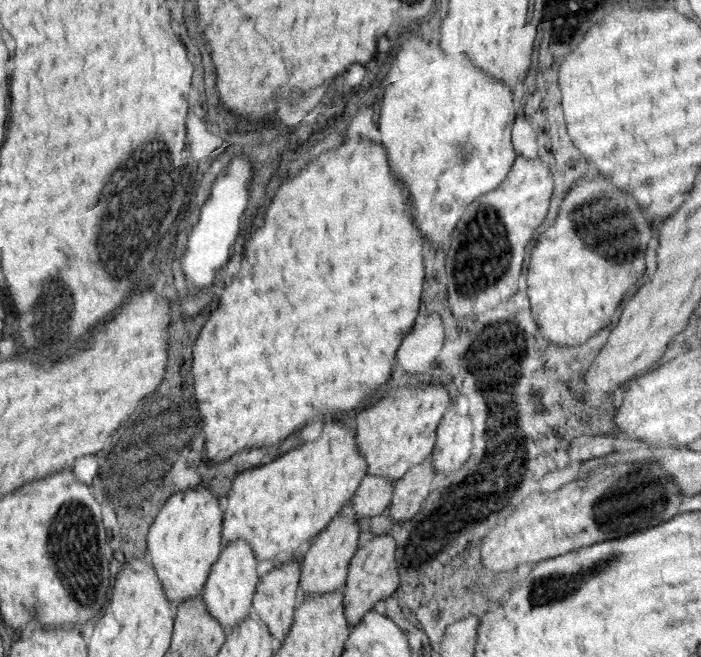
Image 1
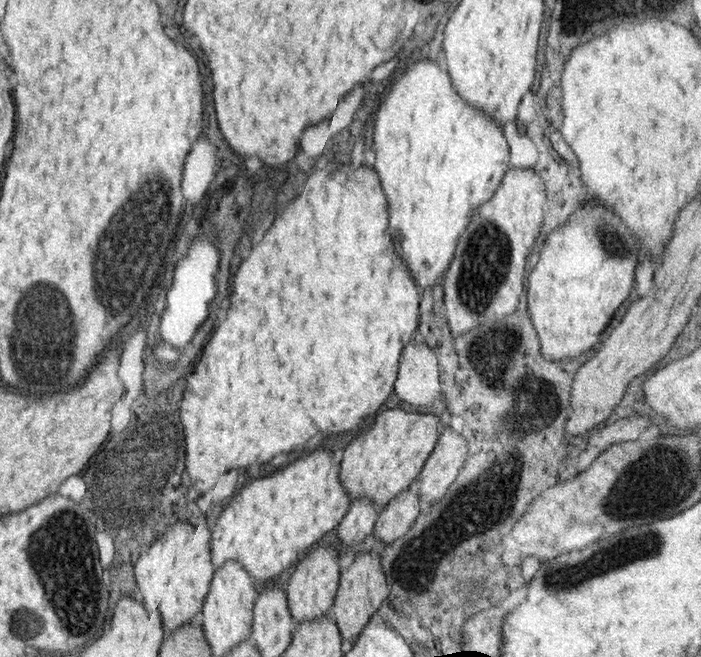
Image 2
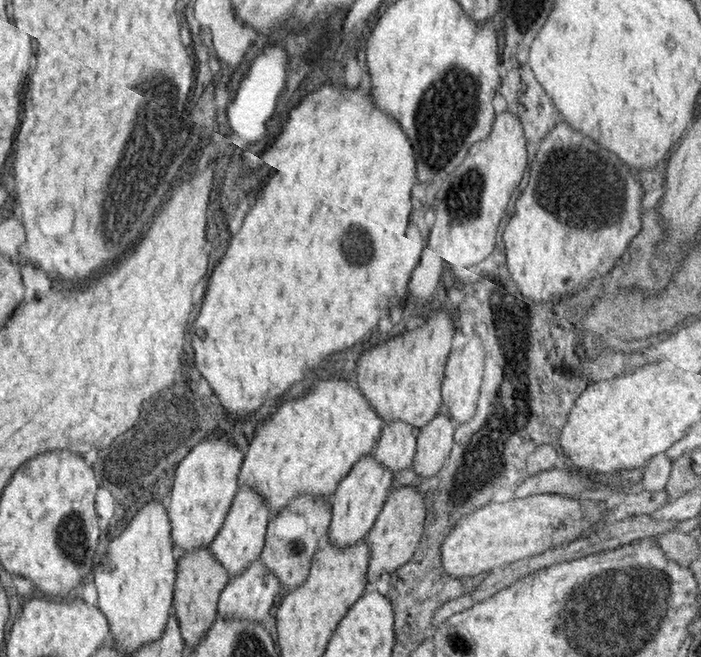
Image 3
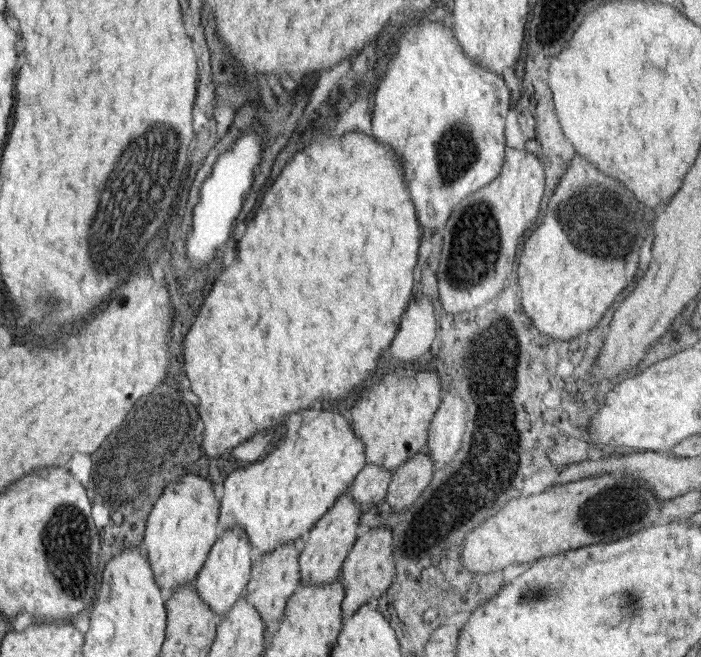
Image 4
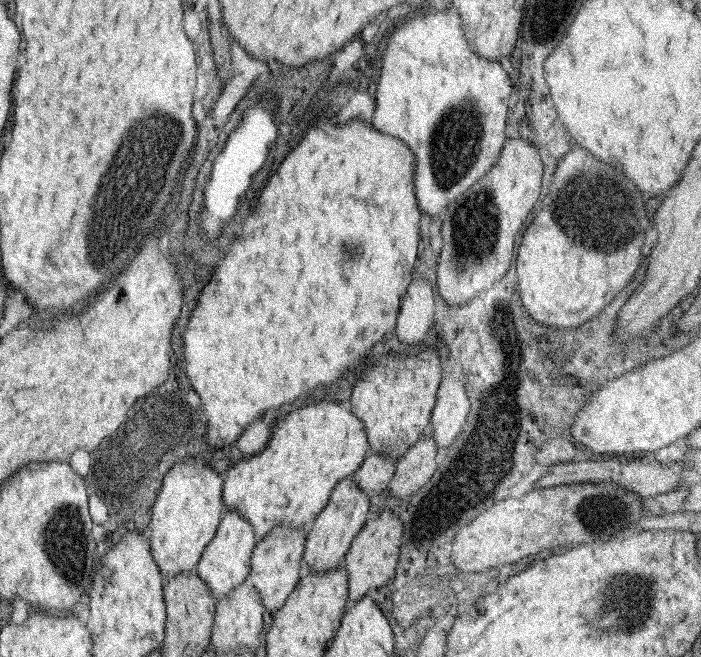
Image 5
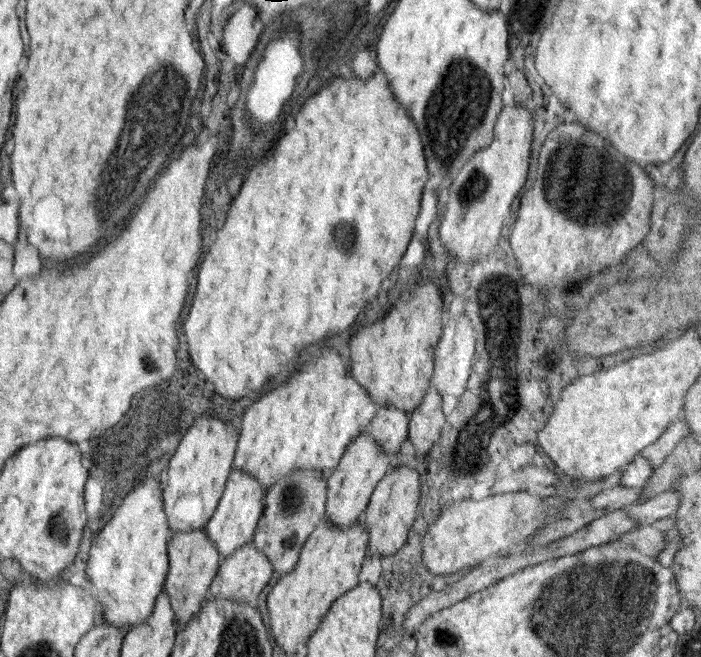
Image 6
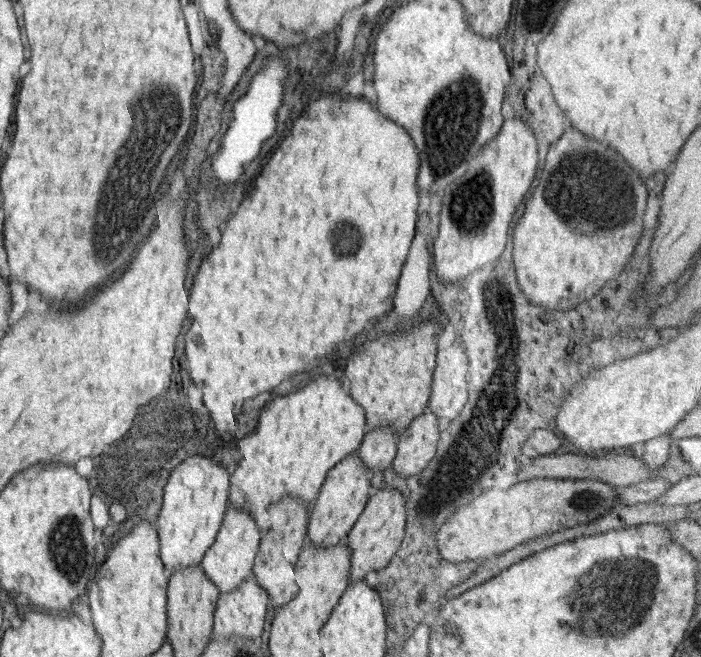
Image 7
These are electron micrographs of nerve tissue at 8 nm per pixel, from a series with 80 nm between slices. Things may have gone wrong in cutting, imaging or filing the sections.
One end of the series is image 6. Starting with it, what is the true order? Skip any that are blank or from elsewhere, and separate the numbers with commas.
6, 3, 7, 5, 4, 1, 2

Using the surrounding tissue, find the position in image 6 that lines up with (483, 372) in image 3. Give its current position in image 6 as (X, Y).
(473, 367)

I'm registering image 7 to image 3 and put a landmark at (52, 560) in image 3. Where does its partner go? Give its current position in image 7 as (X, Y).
(45, 564)

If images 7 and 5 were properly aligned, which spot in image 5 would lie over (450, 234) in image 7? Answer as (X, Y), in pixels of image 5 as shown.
(453, 243)

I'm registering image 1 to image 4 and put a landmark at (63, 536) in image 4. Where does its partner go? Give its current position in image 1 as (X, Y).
(70, 533)

